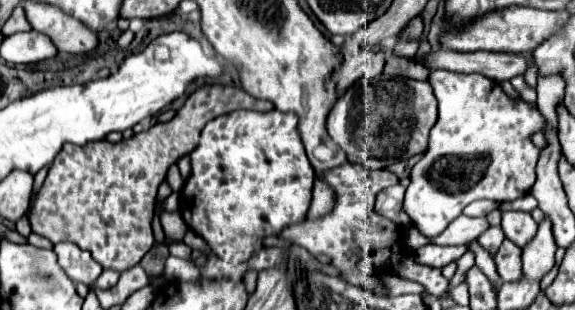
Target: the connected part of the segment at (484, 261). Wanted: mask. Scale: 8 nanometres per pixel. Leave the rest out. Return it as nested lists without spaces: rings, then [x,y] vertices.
[[[470,242],[468,248],[476,252],[476,266],[490,278],[494,290],[500,290],[500,286],[502,286],[502,278],[498,278],[496,266],[494,266],[494,258],[492,258],[486,250],[482,250],[482,248],[478,246],[478,242]]]

